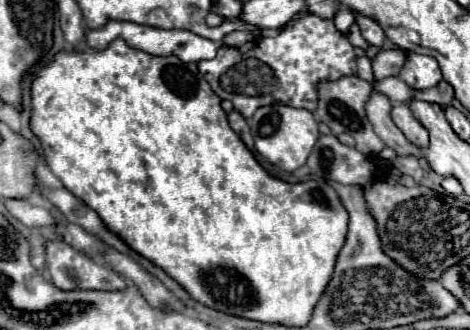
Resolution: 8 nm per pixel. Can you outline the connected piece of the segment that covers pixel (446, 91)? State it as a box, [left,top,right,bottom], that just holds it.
[411,80,453,106]

